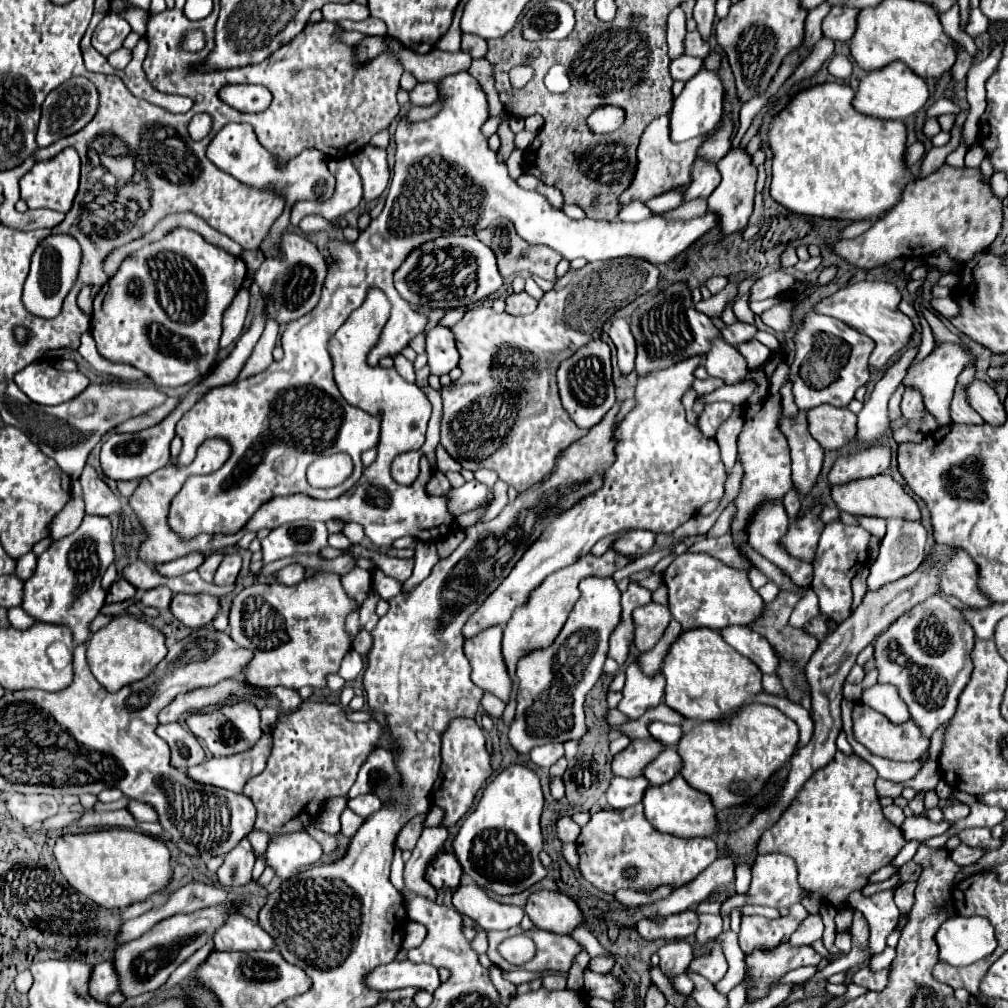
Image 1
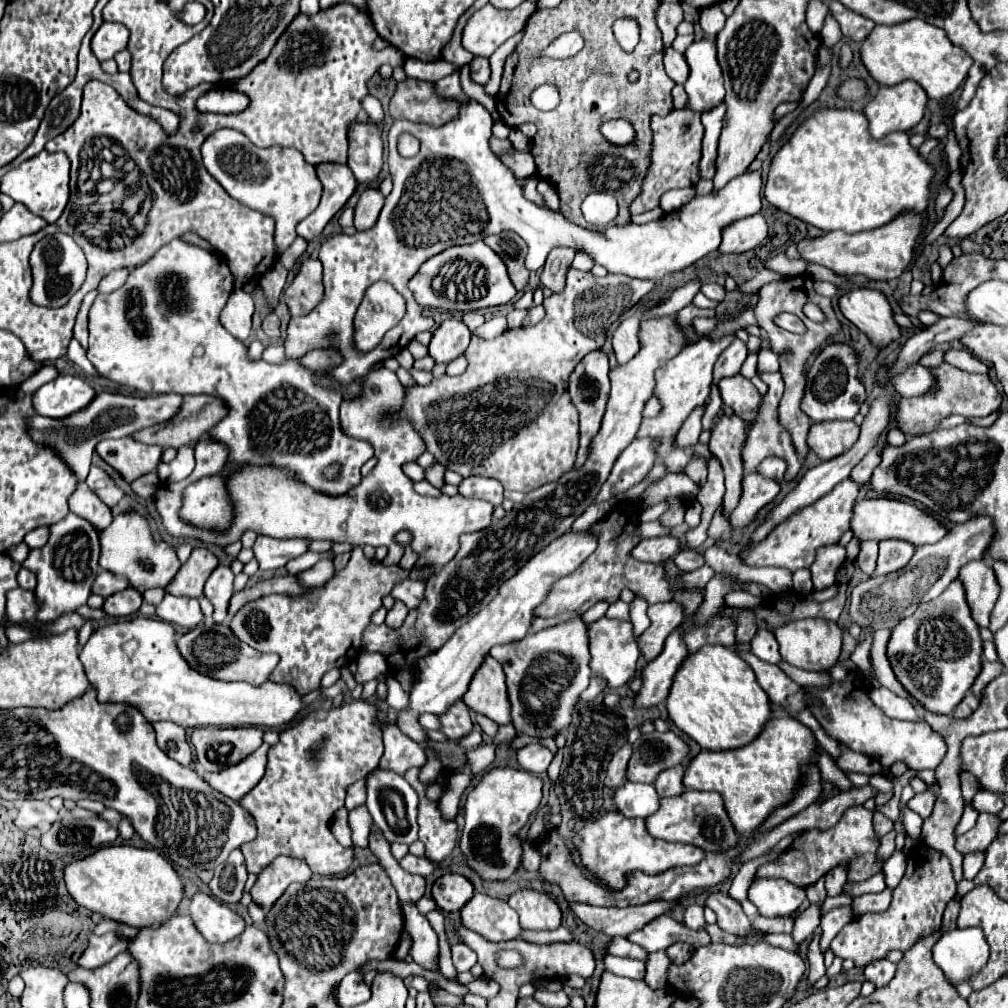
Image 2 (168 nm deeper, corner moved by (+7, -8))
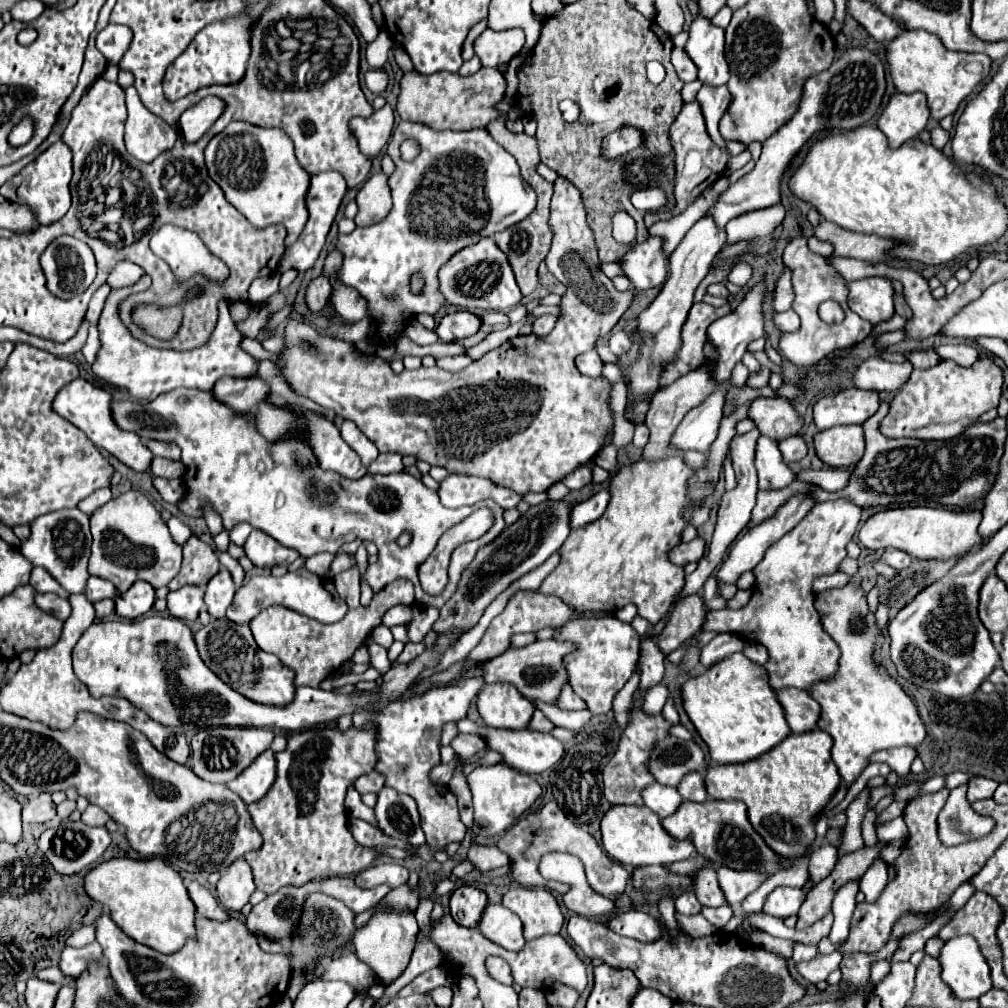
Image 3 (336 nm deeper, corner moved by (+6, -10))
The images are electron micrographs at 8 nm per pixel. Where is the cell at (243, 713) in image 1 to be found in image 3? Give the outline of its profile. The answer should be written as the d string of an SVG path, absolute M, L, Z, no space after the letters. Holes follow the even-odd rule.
M222 727L220 729L222 735L194 735L190 741L192 747L192 771L212 783L228 783L232 779L236 779L248 765L254 763L254 759L258 755L262 755L266 749L270 749L272 741L274 741L274 731L270 729L244 729L244 727ZM232 737L238 737L238 745L236 741L228 741ZM212 753L212 755L210 755Z

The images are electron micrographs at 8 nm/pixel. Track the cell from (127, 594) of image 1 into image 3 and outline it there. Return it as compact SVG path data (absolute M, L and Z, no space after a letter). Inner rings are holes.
M134 583L126 593L116 597L116 611L126 619L146 615L154 605L154 587L150 583Z

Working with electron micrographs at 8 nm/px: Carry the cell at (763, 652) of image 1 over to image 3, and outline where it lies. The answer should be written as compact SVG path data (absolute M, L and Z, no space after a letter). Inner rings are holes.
M792 687L776 691L776 693L778 693L778 701L782 703L782 707L786 711L786 719L788 719L792 733L802 735L802 733L808 733L818 727L822 709L816 703L816 699L812 699L810 693L798 691Z

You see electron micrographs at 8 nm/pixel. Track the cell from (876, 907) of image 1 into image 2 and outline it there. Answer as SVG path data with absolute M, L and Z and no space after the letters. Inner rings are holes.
M877 959L877 961L871 961L863 969L863 973L865 973L865 979L875 983L875 987L881 987L881 985L887 985L891 975L895 973L895 963L887 961L887 959Z

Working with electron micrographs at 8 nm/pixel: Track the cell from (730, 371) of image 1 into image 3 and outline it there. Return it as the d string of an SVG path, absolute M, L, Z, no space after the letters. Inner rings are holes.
M756 399L750 407L750 419L756 421L756 427L762 435L768 435L774 441L798 435L804 417L792 407L788 399Z

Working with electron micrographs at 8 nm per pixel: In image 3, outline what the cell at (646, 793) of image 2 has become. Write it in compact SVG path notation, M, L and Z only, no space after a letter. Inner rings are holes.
M652 783L642 791L642 799L644 805L648 809L652 809L658 817L668 817L672 813L678 811L678 807L682 805L682 795L678 793L676 787L664 787L660 783Z

